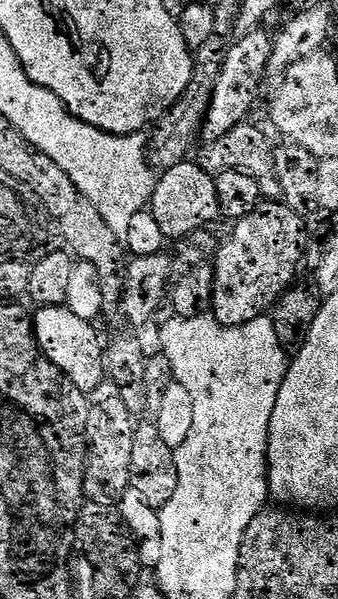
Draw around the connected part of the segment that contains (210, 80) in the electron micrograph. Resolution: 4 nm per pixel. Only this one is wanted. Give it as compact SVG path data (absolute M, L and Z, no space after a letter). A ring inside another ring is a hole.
M218 42L206 44L196 52L197 60L192 82L188 82L188 90L184 90L182 97L162 115L161 120L157 121L153 129L154 137L151 135L148 140L148 159L155 169L169 170L185 165L186 155L190 151L191 153L195 151L194 143L199 143L202 124L205 122L213 91L216 90L216 82L221 74L224 48L218 44Z

